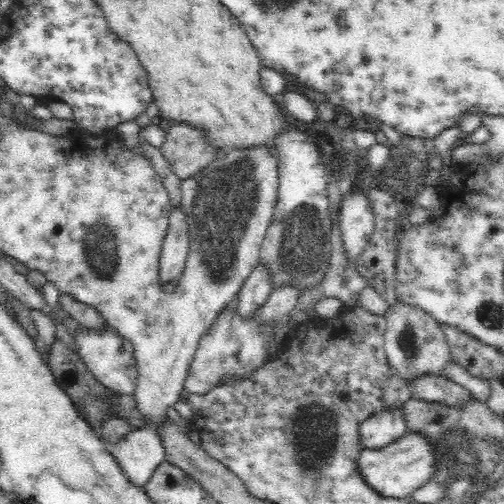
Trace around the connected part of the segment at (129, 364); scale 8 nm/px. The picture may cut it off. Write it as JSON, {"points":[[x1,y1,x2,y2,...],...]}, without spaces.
{"points":[[104,324,100,327,80,327,70,331,73,348,78,353,91,378,107,388,122,394,134,394,138,384,138,364,134,354,134,346,130,340,122,337,114,329]]}

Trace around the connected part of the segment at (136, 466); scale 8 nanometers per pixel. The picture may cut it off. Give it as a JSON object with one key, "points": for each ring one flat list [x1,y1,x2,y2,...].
{"points":[[152,427,130,431,127,438,110,446,110,451,126,476,142,486,165,460,163,445]]}

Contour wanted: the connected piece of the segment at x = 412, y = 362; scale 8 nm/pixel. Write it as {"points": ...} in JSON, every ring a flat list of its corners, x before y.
{"points":[[397,300,386,310,386,352,390,364,398,369,402,378,408,380,427,373,443,374,449,363,448,346,446,345,441,323,422,307]]}

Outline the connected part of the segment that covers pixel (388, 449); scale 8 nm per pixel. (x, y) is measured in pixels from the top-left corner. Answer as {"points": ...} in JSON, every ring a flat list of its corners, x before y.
{"points":[[408,430,396,442,383,448,366,449,360,455,359,465,366,480,380,493,395,501,410,500,412,494,437,476,441,461,438,443,423,430]]}

